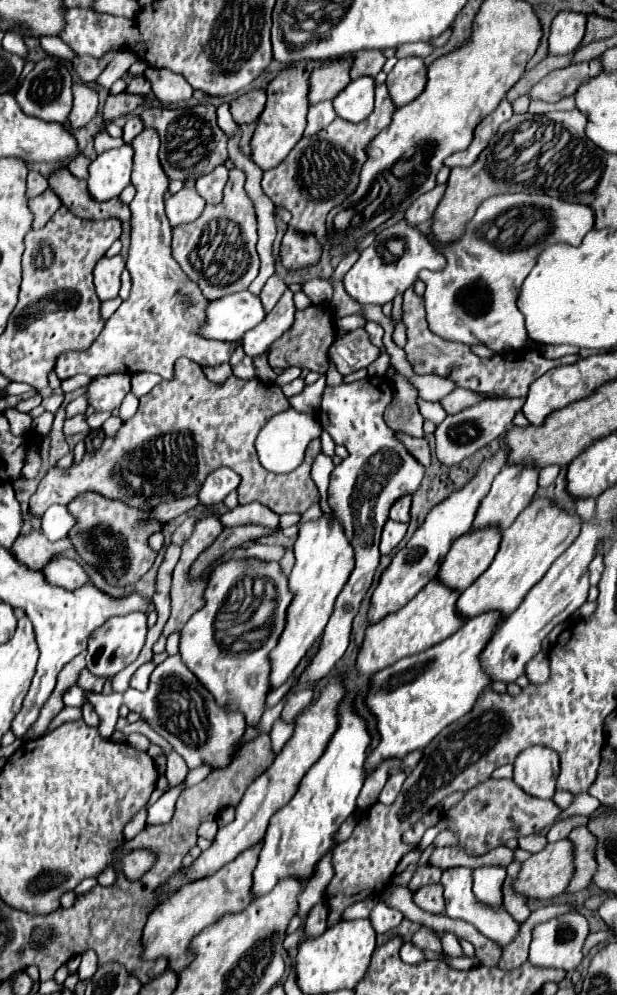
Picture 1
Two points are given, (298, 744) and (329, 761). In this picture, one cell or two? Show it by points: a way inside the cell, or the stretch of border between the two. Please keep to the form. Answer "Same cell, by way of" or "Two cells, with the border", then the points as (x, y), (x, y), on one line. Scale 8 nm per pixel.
Two cells, with the border (297, 789), (304, 774), (308, 773), (308, 770), (320, 759), (324, 750), (327, 750), (328, 742), (330, 742), (336, 730), (338, 730), (339, 722)

